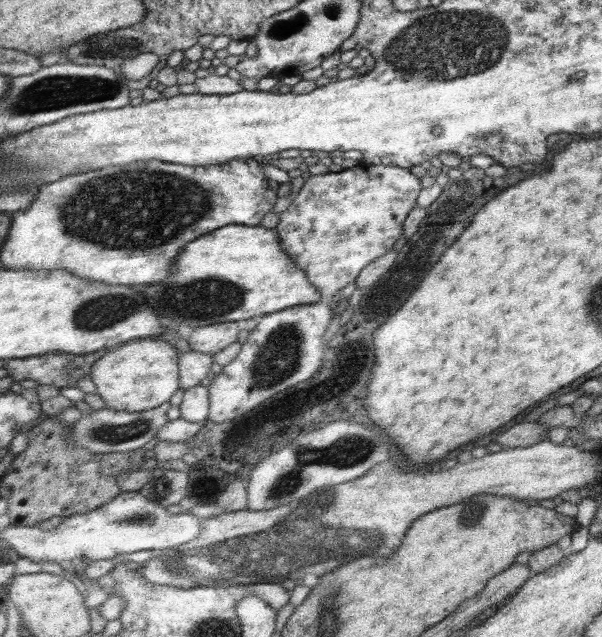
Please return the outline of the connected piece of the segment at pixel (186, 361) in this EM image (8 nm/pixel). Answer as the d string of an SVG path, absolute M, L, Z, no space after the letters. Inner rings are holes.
M187 350L178 354L179 385L184 390L201 383L207 373L217 370L213 356Z

